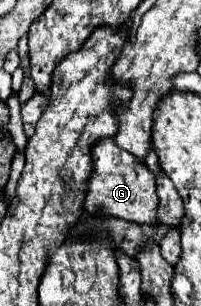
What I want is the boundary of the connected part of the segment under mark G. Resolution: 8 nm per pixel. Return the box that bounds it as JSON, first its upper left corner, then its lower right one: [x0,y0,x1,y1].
[85,138,159,224]

